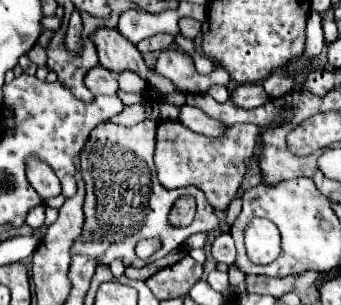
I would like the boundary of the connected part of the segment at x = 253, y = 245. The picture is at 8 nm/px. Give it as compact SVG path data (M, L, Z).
M251 219L245 227L245 247L253 263L265 265L281 253L281 237L277 227L267 219Z

